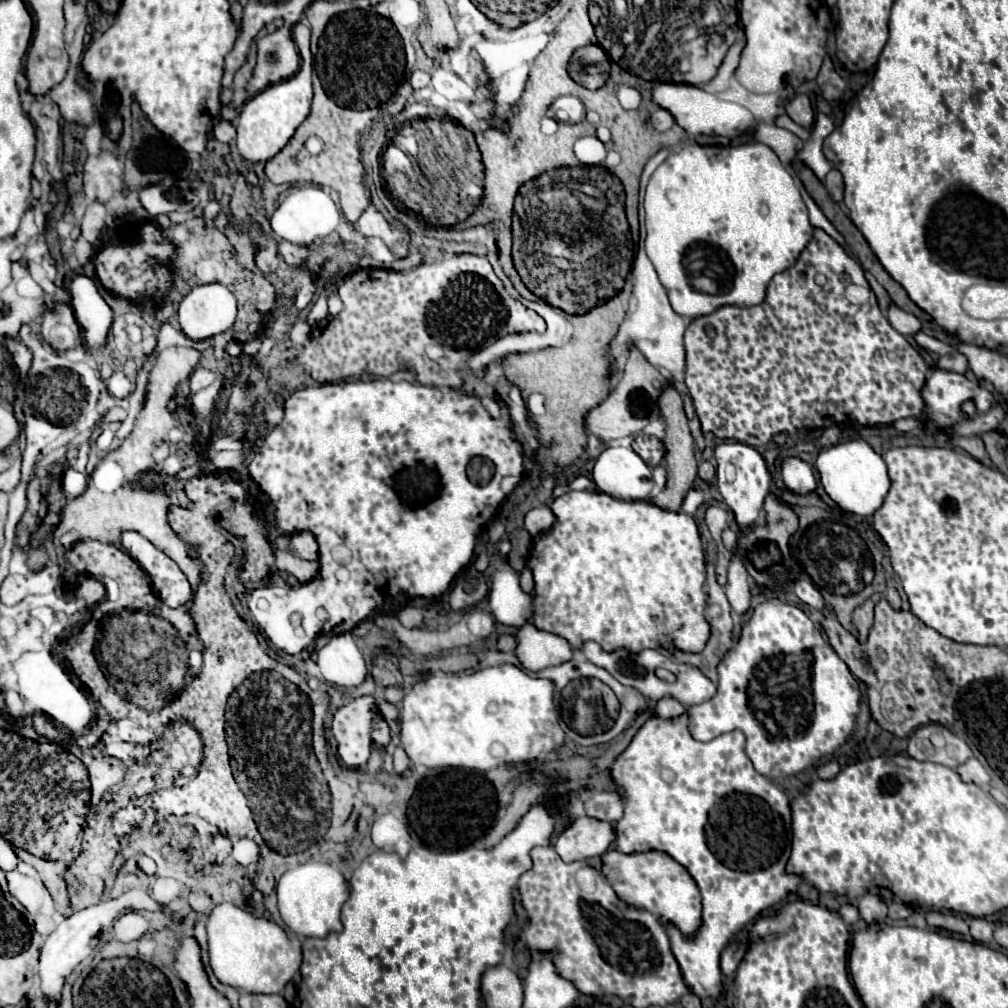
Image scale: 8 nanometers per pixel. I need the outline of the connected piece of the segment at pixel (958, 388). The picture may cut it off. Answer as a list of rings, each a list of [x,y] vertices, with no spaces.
[[[931,368],[929,370],[925,386],[921,390],[921,396],[925,400],[925,412],[931,418],[929,426],[941,426],[941,428],[951,426],[951,424],[961,420],[961,404],[965,400],[969,400],[969,398],[977,400],[977,410],[979,412],[987,412],[993,406],[993,402],[995,402],[995,396],[987,388],[977,386],[977,382],[965,378],[963,374],[949,372],[949,370],[943,370],[943,368]]]

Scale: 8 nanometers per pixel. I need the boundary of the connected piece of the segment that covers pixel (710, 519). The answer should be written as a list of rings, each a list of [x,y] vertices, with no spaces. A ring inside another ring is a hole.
[[[709,506],[707,508],[705,524],[709,526],[709,532],[711,532],[713,540],[721,540],[721,532],[725,528],[737,530],[737,522],[735,522],[733,514],[729,510],[725,510],[725,508],[719,508],[719,506]]]

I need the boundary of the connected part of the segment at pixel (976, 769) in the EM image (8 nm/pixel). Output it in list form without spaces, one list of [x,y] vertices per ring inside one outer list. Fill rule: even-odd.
[[[969,758],[965,764],[957,766],[955,772],[959,774],[959,778],[963,782],[973,782],[977,786],[983,786],[983,784],[989,784],[989,774],[985,772],[985,768],[981,766],[981,762],[977,758]]]

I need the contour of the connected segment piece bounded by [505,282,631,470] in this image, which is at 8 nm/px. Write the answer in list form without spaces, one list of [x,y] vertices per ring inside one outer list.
[[[627,282],[625,288],[621,290],[621,294],[617,294],[617,298],[609,300],[605,306],[599,306],[597,310],[591,310],[585,316],[567,316],[573,326],[575,326],[575,334],[573,340],[561,348],[545,348],[541,352],[531,352],[531,354],[519,354],[519,356],[509,356],[505,360],[505,376],[511,384],[517,384],[521,388],[521,396],[523,400],[527,400],[533,392],[541,392],[547,398],[547,412],[545,416],[533,416],[535,424],[537,424],[537,438],[541,442],[539,460],[553,460],[553,470],[563,470],[567,468],[573,460],[577,460],[587,446],[587,428],[585,428],[585,418],[589,414],[589,410],[593,410],[595,406],[599,406],[607,396],[609,396],[609,378],[611,378],[611,370],[613,370],[613,360],[609,358],[609,344],[613,342],[621,322],[625,320],[627,314],[627,306],[629,306],[629,296],[631,296],[631,284]]]

